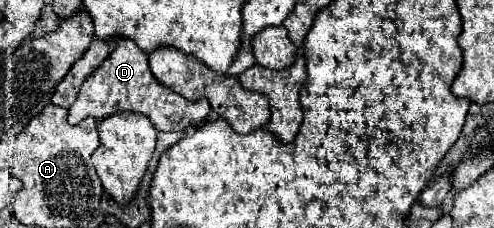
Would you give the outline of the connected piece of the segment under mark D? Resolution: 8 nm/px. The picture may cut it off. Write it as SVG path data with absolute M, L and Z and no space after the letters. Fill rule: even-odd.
M116 41L116 49L108 55L108 59L94 71L94 75L90 75L82 83L76 101L68 109L68 121L70 125L78 125L86 117L102 121L110 115L126 111L146 115L158 131L184 131L190 125L200 125L206 121L210 103L186 101L184 97L178 97L178 93L166 89L164 85L158 85L148 69L146 53L142 53L134 45L134 41Z

